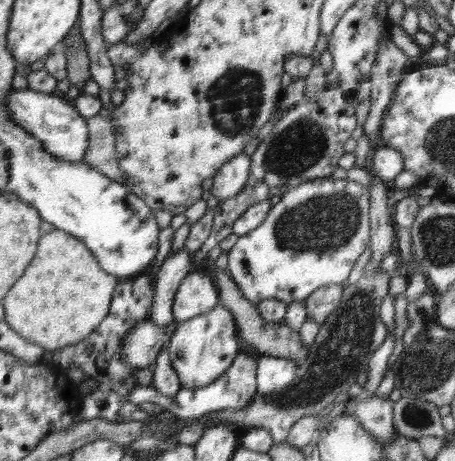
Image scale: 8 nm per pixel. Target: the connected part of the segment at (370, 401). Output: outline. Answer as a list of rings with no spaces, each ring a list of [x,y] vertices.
[[[361,395],[350,398],[342,414],[355,414],[361,425],[384,444],[400,436],[393,422],[393,406],[394,404],[389,399]]]

